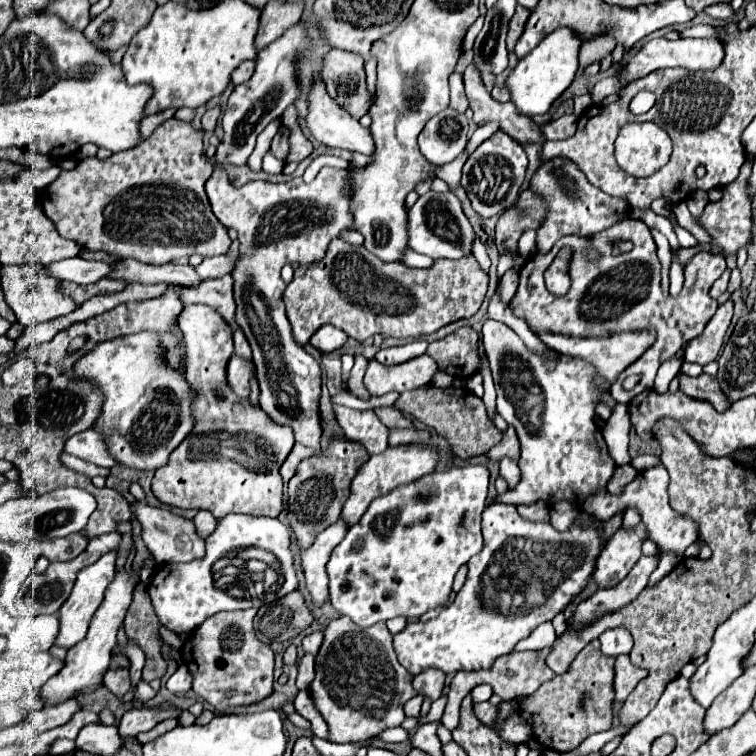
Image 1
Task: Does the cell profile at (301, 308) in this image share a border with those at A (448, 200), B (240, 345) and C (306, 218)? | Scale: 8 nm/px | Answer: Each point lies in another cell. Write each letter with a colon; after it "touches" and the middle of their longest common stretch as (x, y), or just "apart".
A: touches (452, 258)
B: apart
C: touches (289, 320)

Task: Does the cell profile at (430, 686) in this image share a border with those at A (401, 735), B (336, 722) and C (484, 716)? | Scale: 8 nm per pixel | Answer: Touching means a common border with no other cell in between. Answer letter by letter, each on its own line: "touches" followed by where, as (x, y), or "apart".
A: apart
B: touches (413, 686)
C: apart

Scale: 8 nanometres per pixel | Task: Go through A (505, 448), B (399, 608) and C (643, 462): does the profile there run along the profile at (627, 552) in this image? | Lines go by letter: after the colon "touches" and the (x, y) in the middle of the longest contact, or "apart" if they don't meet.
A: apart
B: apart
C: apart

